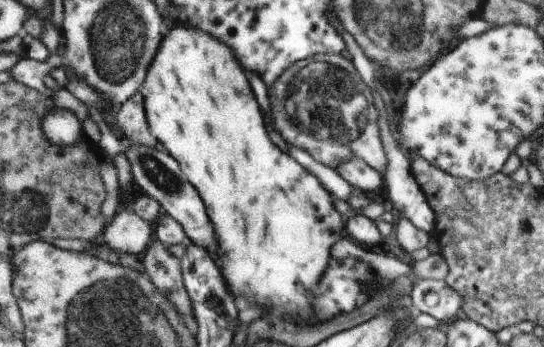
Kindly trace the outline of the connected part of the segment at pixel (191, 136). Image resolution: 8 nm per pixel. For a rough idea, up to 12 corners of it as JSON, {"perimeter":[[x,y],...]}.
{"perimeter":[[175,24],[138,93],[235,298],[311,318],[343,220],[236,56]]}

